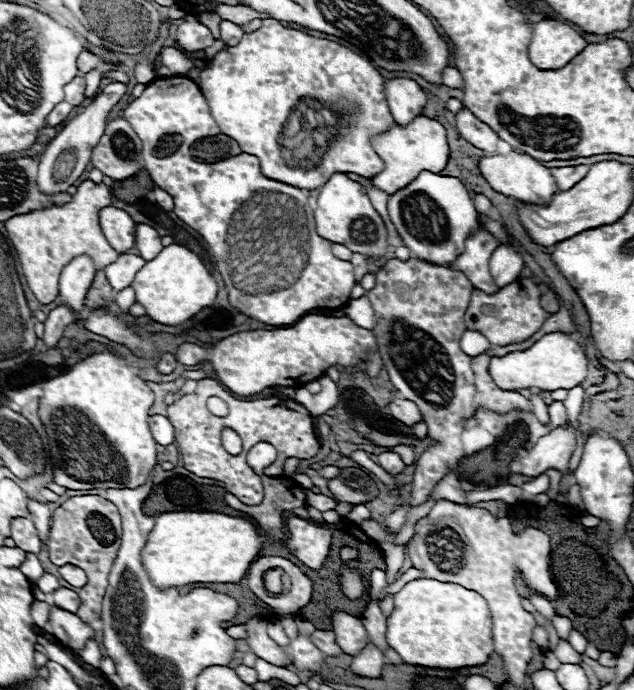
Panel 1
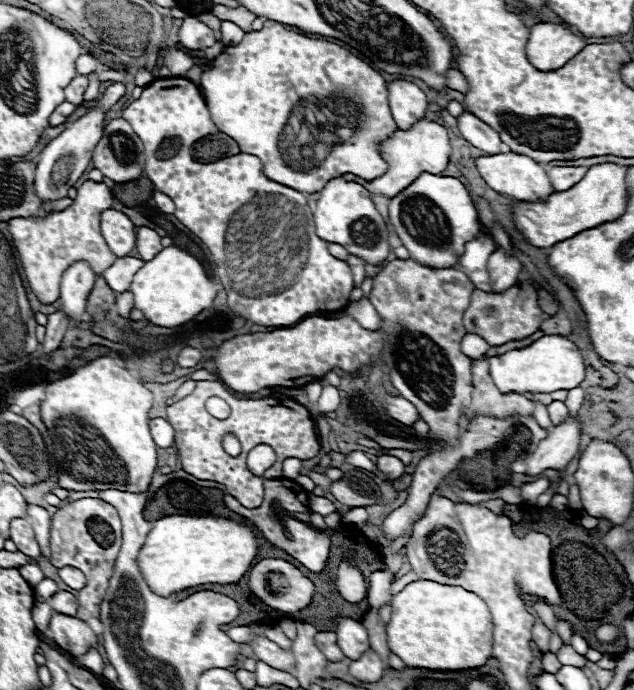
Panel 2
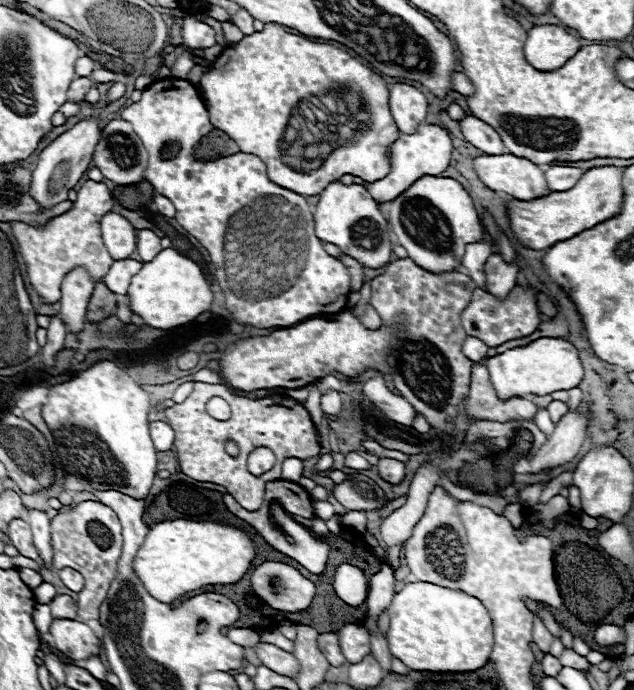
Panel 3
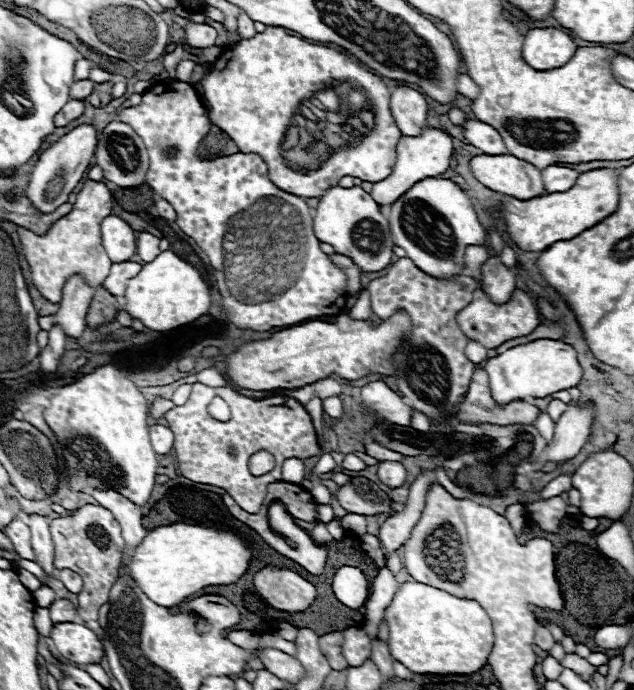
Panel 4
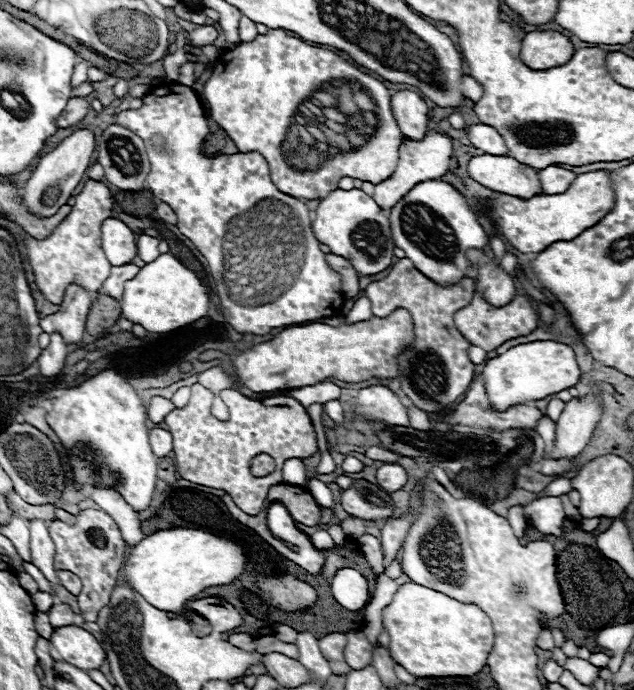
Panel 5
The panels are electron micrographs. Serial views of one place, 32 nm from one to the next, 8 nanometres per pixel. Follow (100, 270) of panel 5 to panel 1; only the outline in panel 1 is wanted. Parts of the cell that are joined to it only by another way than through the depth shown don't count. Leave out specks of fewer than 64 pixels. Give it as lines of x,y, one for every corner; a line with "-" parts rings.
84,180
68,204
62,204
62,206
50,204
46,208
40,208
22,216
12,216
10,220
4,222
8,240
22,268
26,284
34,292
38,302
42,304
54,302
54,298
58,296
60,270
74,256
80,256
80,254
92,256
96,270
104,270
108,264
112,264
118,258
118,252
114,252
114,248
108,244
98,222
98,212
110,204
112,204
112,194
108,186

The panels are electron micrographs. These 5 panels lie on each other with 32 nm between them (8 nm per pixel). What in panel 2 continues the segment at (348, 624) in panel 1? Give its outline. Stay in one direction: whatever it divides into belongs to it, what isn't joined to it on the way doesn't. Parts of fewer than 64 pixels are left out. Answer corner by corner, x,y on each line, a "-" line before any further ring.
338,616
334,632
336,632
336,640
338,640
338,646
342,648
344,656
348,656
352,660
360,658
362,652
366,652
370,646
368,632
358,620

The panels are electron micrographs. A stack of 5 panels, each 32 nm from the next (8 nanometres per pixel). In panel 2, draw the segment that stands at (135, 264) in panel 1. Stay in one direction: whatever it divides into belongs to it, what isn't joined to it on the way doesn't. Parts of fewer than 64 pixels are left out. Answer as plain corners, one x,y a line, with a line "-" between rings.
122,256
118,258
110,268
106,268
104,272
104,278
108,282
108,286
114,290
114,292
124,292
128,290
134,274
142,268
142,260
140,258
134,258
134,256

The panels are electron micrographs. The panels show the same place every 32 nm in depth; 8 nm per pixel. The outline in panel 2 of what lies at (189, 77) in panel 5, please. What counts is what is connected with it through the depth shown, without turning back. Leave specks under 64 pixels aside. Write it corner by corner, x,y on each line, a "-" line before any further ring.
174,48
164,50
164,54
162,54
162,62
164,62
164,66
170,68
172,76
182,76
182,78
184,78
186,72
194,66
194,62
192,62
190,56
186,56
184,52
174,50

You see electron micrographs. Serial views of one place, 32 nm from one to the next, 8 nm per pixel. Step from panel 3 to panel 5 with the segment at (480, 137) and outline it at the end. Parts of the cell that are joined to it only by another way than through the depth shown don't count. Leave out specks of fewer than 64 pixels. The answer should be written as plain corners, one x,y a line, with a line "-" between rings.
470,124
468,126
468,140
472,146
484,150
484,154
492,156
506,156
508,148
502,140
502,136
490,128
488,124

